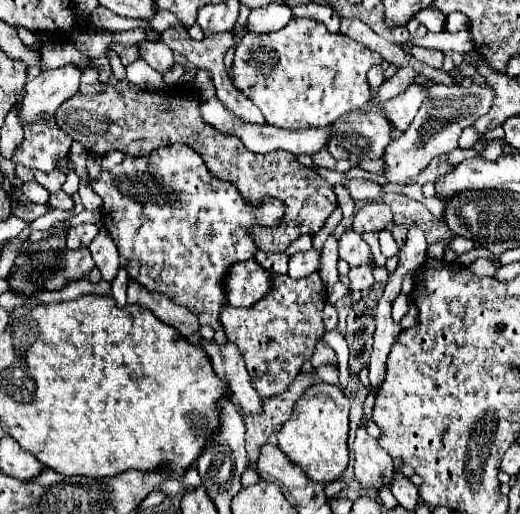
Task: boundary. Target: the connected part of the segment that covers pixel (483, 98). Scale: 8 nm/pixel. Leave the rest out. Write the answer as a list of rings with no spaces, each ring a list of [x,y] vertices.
[[[431,83],[429,97],[425,99],[425,105],[421,105],[409,129],[401,133],[401,137],[393,139],[385,149],[385,177],[391,183],[407,183],[421,169],[425,169],[433,157],[453,151],[457,147],[461,131],[465,127],[471,127],[473,121],[477,121],[479,117],[483,117],[493,107],[493,101],[495,89],[491,87],[491,83],[473,83],[471,87],[447,87]]]

